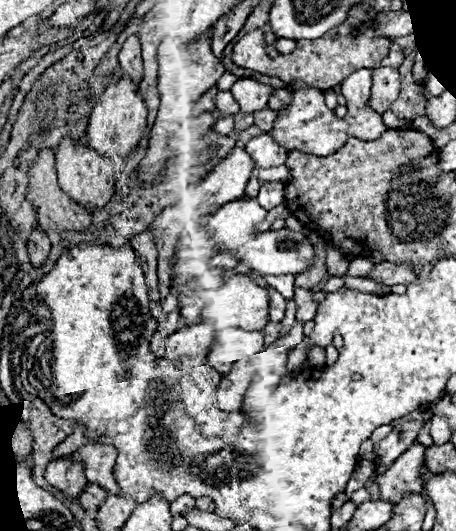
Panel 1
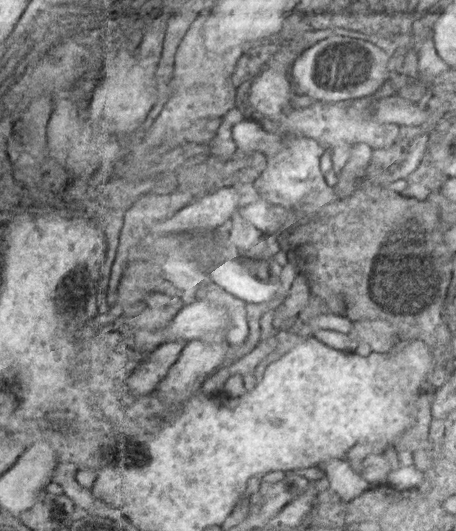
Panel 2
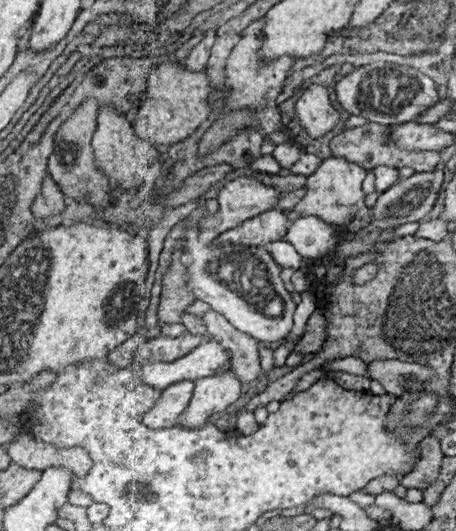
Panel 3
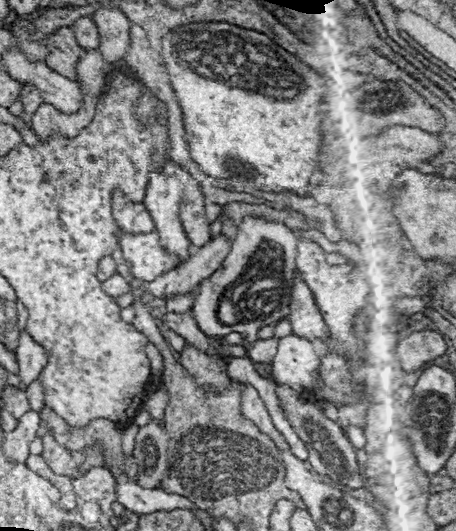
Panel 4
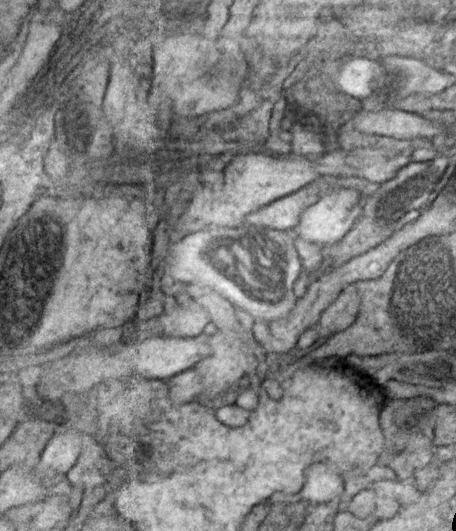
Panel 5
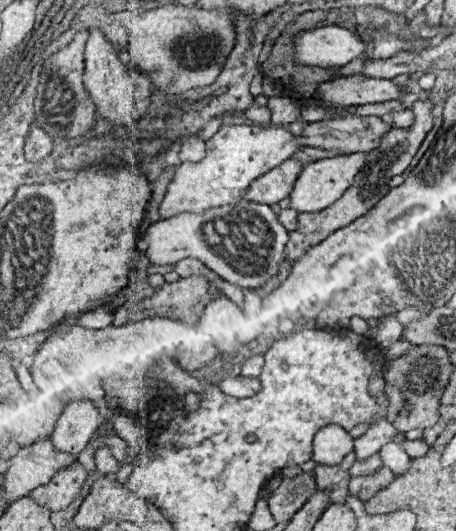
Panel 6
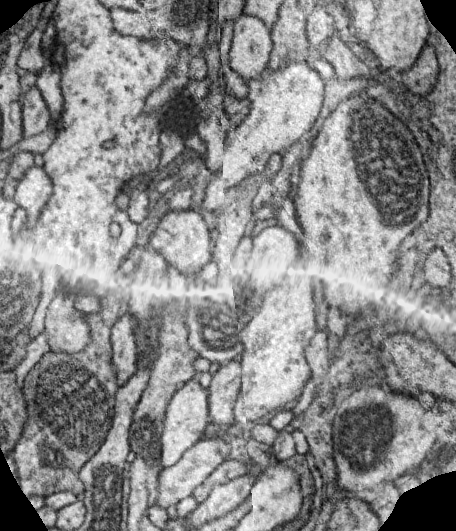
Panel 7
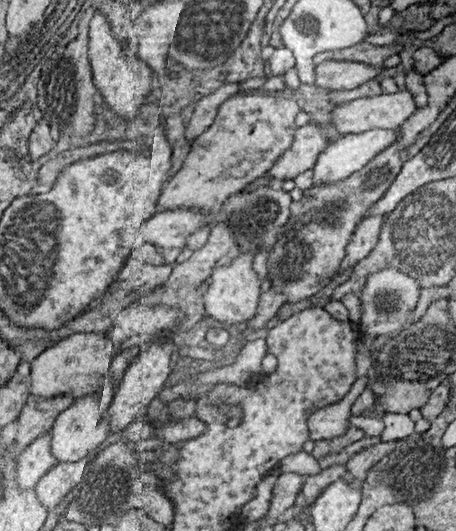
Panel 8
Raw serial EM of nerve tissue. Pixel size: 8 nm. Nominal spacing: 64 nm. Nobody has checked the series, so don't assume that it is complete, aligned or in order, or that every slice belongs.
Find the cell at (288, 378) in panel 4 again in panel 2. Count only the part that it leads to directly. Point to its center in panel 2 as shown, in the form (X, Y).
(261, 215)

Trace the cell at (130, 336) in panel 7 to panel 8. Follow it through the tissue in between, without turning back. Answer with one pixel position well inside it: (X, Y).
(365, 238)

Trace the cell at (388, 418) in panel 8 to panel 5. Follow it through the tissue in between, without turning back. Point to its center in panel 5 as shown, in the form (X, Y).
(386, 507)

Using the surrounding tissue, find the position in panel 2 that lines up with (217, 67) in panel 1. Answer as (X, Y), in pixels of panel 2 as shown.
(227, 103)

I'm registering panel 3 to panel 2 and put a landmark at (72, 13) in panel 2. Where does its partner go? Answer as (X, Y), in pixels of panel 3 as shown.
(116, 34)

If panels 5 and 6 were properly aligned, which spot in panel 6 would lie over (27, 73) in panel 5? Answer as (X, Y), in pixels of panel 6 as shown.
(3, 64)

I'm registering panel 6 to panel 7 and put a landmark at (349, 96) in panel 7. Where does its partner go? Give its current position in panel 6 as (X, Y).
(16, 329)

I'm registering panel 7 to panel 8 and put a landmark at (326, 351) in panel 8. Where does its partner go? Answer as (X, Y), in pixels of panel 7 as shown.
(78, 253)

